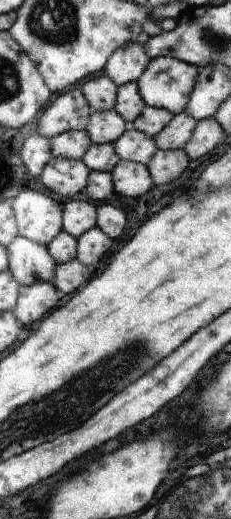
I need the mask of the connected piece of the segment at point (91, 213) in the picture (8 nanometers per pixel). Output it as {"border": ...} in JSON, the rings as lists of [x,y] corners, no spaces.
{"border":[[[84,197],[83,201],[74,198],[66,205],[65,219],[66,230],[80,238],[89,230],[96,228],[99,219],[99,206],[87,202],[87,197]]]}

